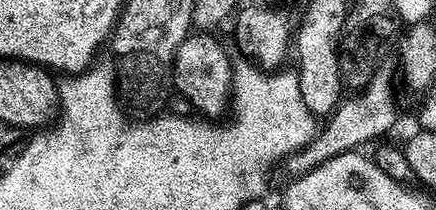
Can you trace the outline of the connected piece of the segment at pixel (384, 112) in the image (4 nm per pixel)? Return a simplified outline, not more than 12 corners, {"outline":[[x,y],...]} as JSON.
{"outline":[[395,65],[344,100],[298,152],[309,171],[362,148],[397,119]]}

